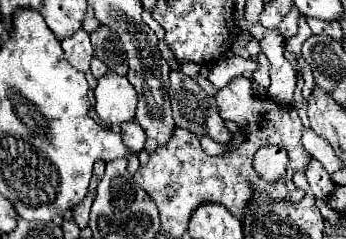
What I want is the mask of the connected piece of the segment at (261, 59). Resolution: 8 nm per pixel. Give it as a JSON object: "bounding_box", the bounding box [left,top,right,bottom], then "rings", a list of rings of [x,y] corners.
{"bounding_box":[253,51,269,97],"rings":[[[263,51],[257,55],[257,63],[259,63],[259,69],[253,73],[253,81],[255,81],[255,87],[257,87],[259,97],[267,97],[267,95],[263,93],[263,89],[269,87],[269,61],[267,61],[267,57],[263,55]]]}

